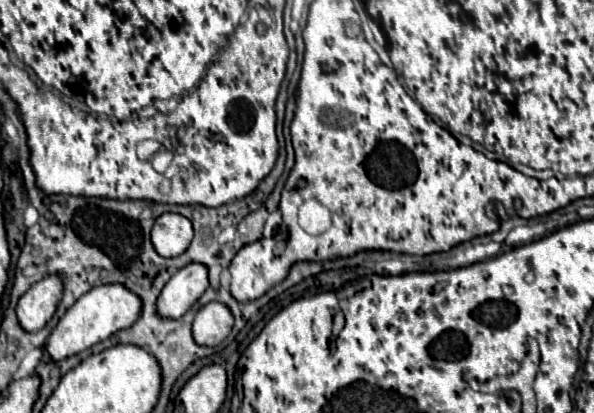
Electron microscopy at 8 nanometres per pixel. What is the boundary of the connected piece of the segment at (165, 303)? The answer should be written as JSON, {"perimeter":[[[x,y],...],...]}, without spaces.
{"perimeter":[[[190,264],[178,270],[162,288],[156,300],[156,314],[164,320],[182,318],[188,308],[204,294],[208,286],[206,268],[202,264]]]}

